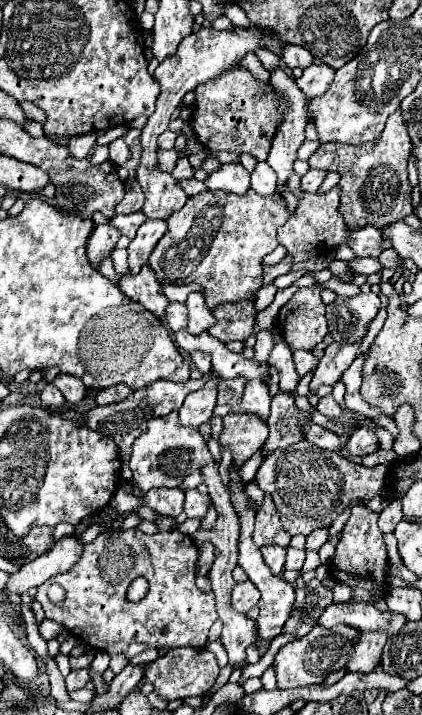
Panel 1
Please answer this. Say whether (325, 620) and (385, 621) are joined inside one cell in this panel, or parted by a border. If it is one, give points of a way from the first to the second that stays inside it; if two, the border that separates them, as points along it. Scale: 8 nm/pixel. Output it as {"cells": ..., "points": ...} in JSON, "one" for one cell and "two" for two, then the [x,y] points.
{"cells":"one","points":[[360,618]]}

